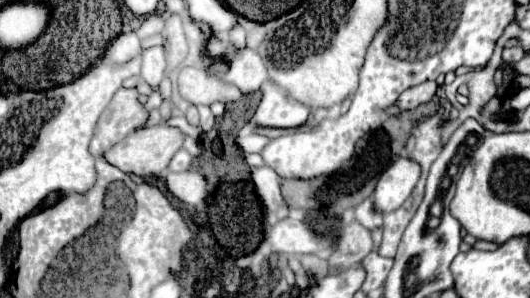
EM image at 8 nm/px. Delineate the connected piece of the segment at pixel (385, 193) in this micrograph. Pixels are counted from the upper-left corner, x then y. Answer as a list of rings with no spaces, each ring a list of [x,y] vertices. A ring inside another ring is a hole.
[[[399,157],[379,177],[379,183],[373,193],[375,209],[395,211],[397,207],[401,207],[409,199],[419,177],[421,177],[419,163],[415,163],[415,159],[409,157]]]

